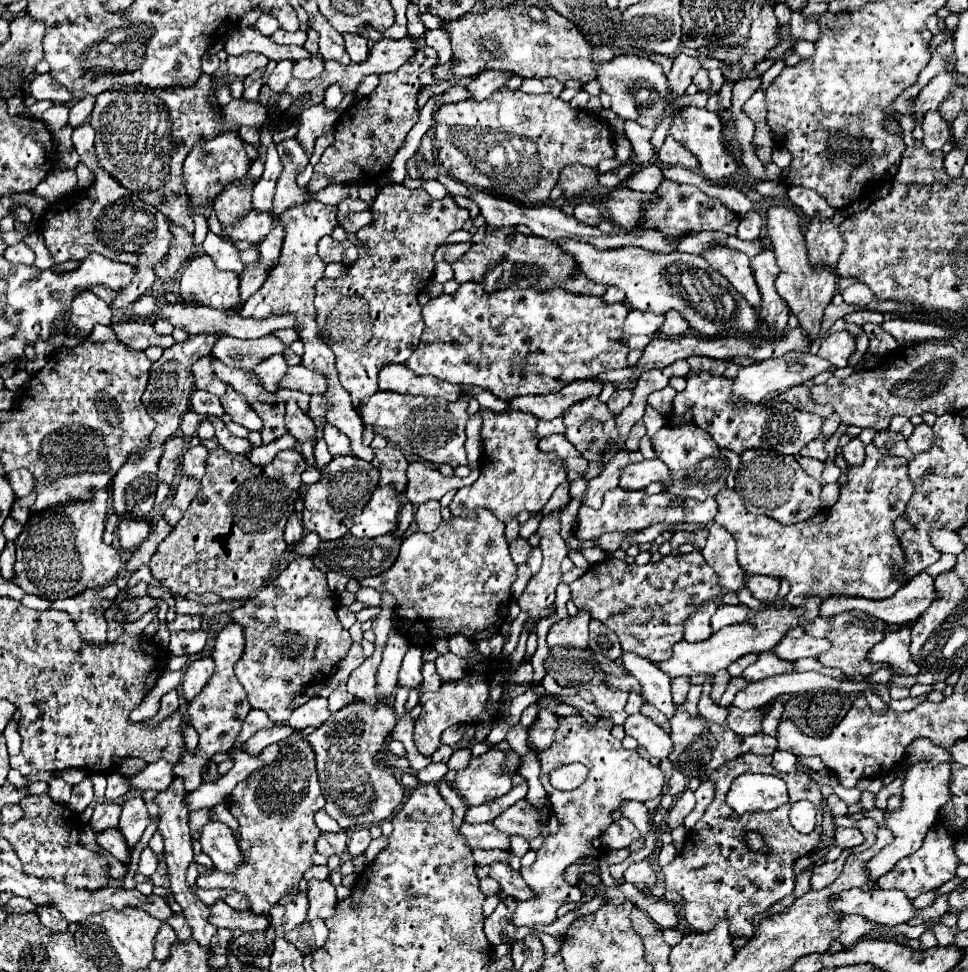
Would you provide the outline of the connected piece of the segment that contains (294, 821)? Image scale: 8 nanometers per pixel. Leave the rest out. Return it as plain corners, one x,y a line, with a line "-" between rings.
294,730
284,740
272,764
238,782
226,804
240,824
238,846
244,860
234,874
208,868
198,876
198,888
238,890
250,898
254,914
268,914
274,904
298,890
304,872
314,866
312,854
316,854
316,840
322,834
314,824
314,814
324,808
324,796
314,768
314,750
306,744
302,730

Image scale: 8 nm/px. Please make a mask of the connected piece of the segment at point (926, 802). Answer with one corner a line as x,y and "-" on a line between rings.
926,762
910,766
906,772
904,784
902,784
902,802
894,812
888,812
884,818
886,828
892,832
894,840
884,846
874,858
866,862
866,870
870,872
870,880
878,880
886,872
890,872
898,860
914,854
926,836
926,832
932,828
940,808
950,800
950,764
940,764
940,766
928,766

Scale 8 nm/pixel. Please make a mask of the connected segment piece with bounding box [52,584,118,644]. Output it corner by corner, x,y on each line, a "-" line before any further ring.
114,584
102,590
84,590
78,596
56,600
52,608
68,612
76,628
82,630
82,640
86,644
104,644
106,642
106,620
102,618
104,608
100,606
100,602
104,598
112,600
116,594
118,594
118,588

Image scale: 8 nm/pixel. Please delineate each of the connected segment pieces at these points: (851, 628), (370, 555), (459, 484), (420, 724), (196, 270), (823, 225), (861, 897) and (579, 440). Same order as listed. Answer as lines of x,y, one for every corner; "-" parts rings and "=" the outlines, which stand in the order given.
846,612
836,616
830,632
826,634
832,648
826,654
818,656
818,662
822,662
824,666
840,668
844,674
862,674
862,676
868,676
878,668
884,668
882,664
872,664
866,658
870,648
882,640
884,624
882,620
876,620
876,628
872,630
866,626
850,624
850,620
858,616
862,614
=
346,534
344,538
338,538
334,542
322,542
320,548
310,556
314,560
314,564
322,570
322,572
340,572
348,578
366,578
366,576
378,576
378,572
386,572
386,568
390,568
390,564
394,564
396,556
398,556
398,548
402,544
402,536
394,536
394,534
386,534
382,538
354,538
350,534
=
414,462
406,470
406,498
418,506
426,500
440,500
448,490
458,490
468,484
472,484
480,476
480,466
472,470
468,478
458,478
458,476
442,476
432,464
426,462
=
470,672
458,682
444,682
438,692
424,692
420,694
422,714
414,724
414,744
422,756
432,756
440,748
440,736
452,724
472,724
484,722
480,720
488,698
488,678
484,674
=
200,254
186,262
180,274
182,296
196,298
196,304
210,308
234,308
238,304
238,274
222,272
210,256
=
812,218
806,232
806,248
812,266
820,266
820,264
832,266
838,262
842,254
844,240
838,228
834,228
832,220
=
860,888
840,892
830,900
830,910
840,916
860,914
866,920
884,926
896,926
916,916
912,900
908,900
904,892
880,888
874,888
870,892
862,892
=
586,398
578,404
574,404
566,414
564,414
564,424
566,424
566,438
570,444
576,446
576,450
586,458
586,460
598,460
604,456
608,450
608,444
616,442
618,438
618,428
616,428
616,418
610,414
608,406
602,404
598,398

